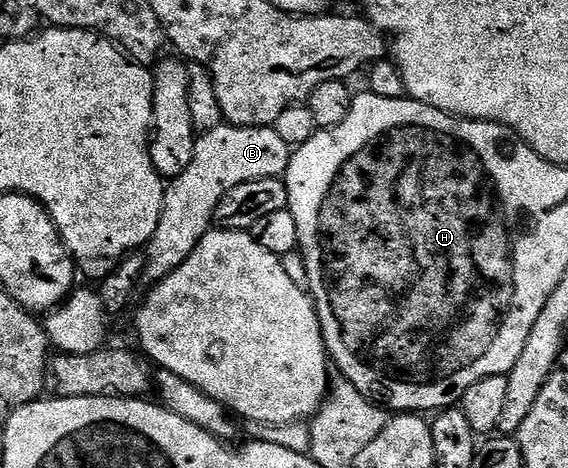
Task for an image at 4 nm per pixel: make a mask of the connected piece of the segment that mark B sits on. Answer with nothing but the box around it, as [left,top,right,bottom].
[143,123,293,283]

